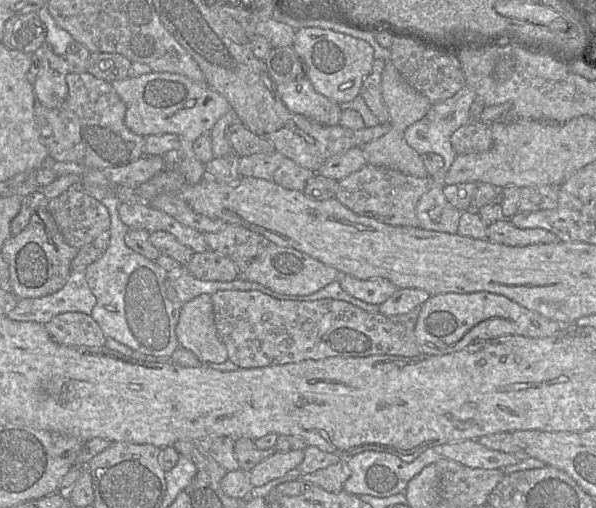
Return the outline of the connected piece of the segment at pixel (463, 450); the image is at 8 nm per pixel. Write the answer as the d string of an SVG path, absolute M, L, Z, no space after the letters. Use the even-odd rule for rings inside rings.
M473 439L447 443L438 449L442 457L471 468L486 470L502 469L522 459L520 455L489 449Z

